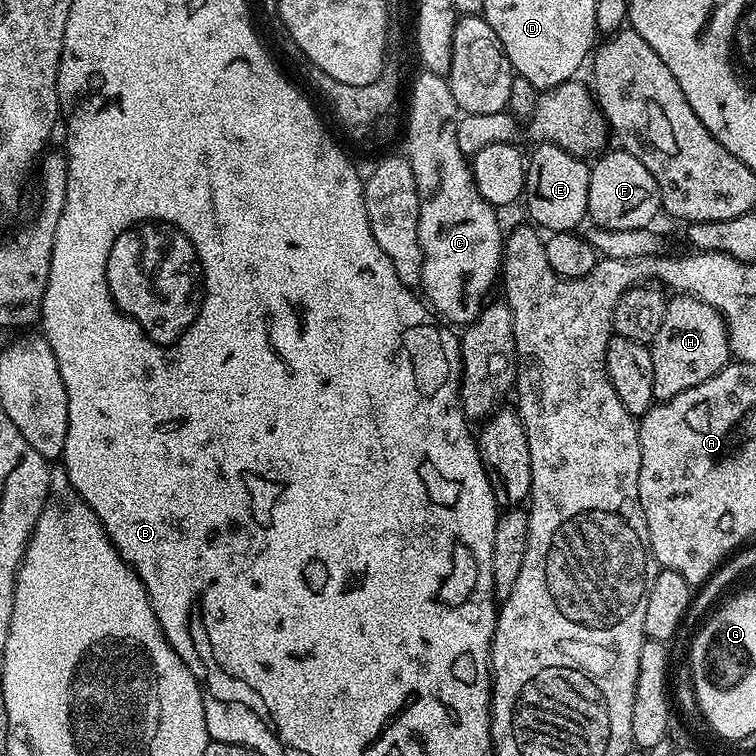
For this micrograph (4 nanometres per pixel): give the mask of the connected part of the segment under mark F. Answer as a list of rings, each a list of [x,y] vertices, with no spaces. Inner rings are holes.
[[[605,151],[599,157],[601,160],[591,165],[587,219],[592,220],[595,227],[610,230],[647,228],[653,223],[651,220],[662,212],[658,184],[653,174],[633,154],[615,151]]]

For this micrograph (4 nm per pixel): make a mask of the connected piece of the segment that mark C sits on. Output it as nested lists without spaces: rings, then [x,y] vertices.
[[[421,71],[419,75],[412,84],[412,101],[408,104],[408,152],[406,151],[406,158],[414,170],[420,199],[418,238],[424,261],[420,267],[419,287],[424,288],[423,299],[437,317],[443,318],[452,326],[467,326],[480,317],[480,311],[489,299],[488,291],[501,275],[506,236],[503,231],[500,233],[497,209],[490,202],[486,202],[482,194],[478,194],[469,157],[465,156],[458,146],[456,126],[462,113],[454,102],[454,94],[447,79],[433,72]]]

